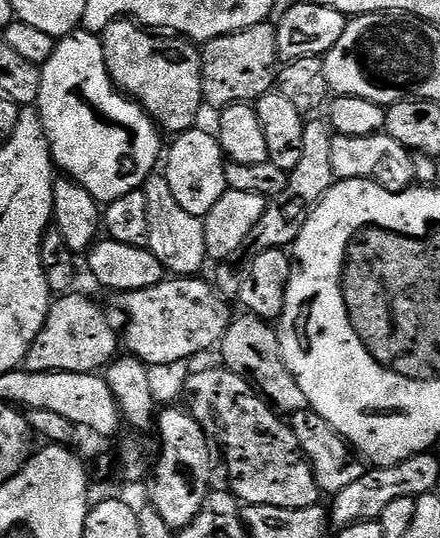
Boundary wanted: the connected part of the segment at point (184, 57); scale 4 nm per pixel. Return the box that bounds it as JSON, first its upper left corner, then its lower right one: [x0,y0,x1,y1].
[99,18,205,137]

